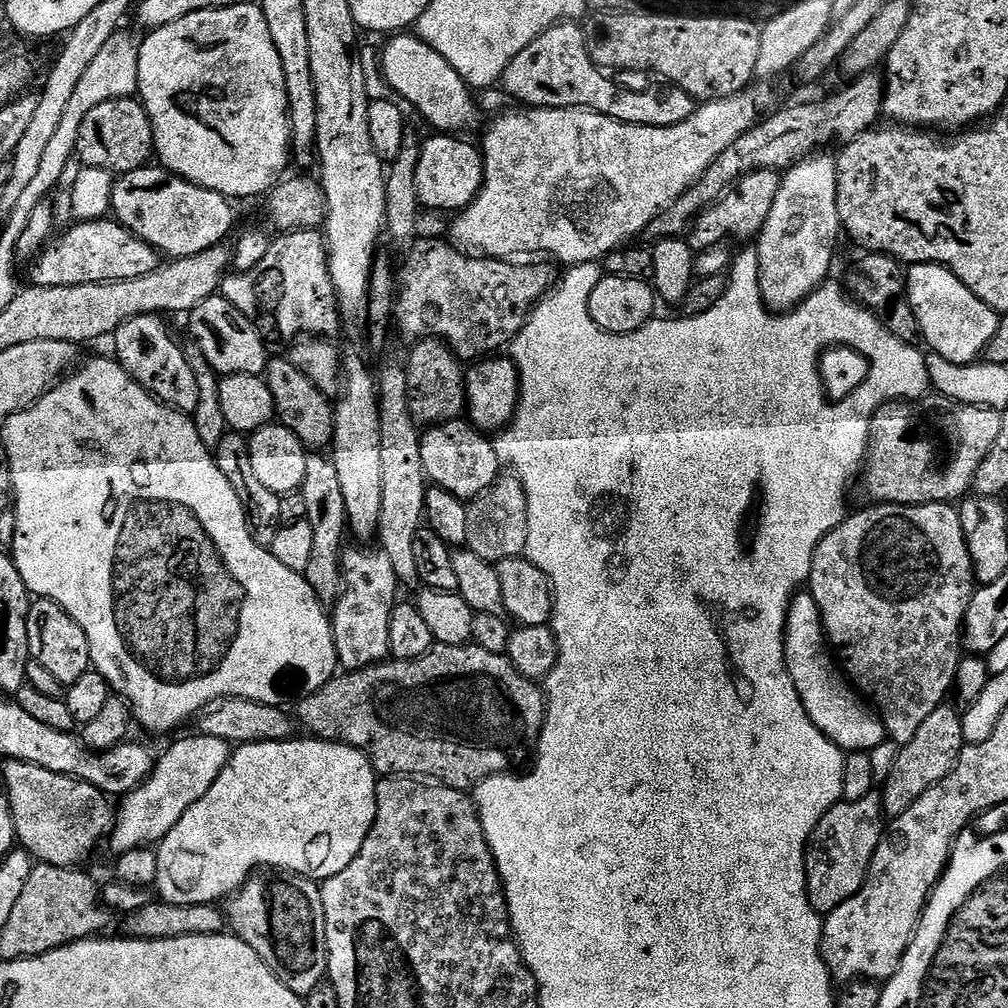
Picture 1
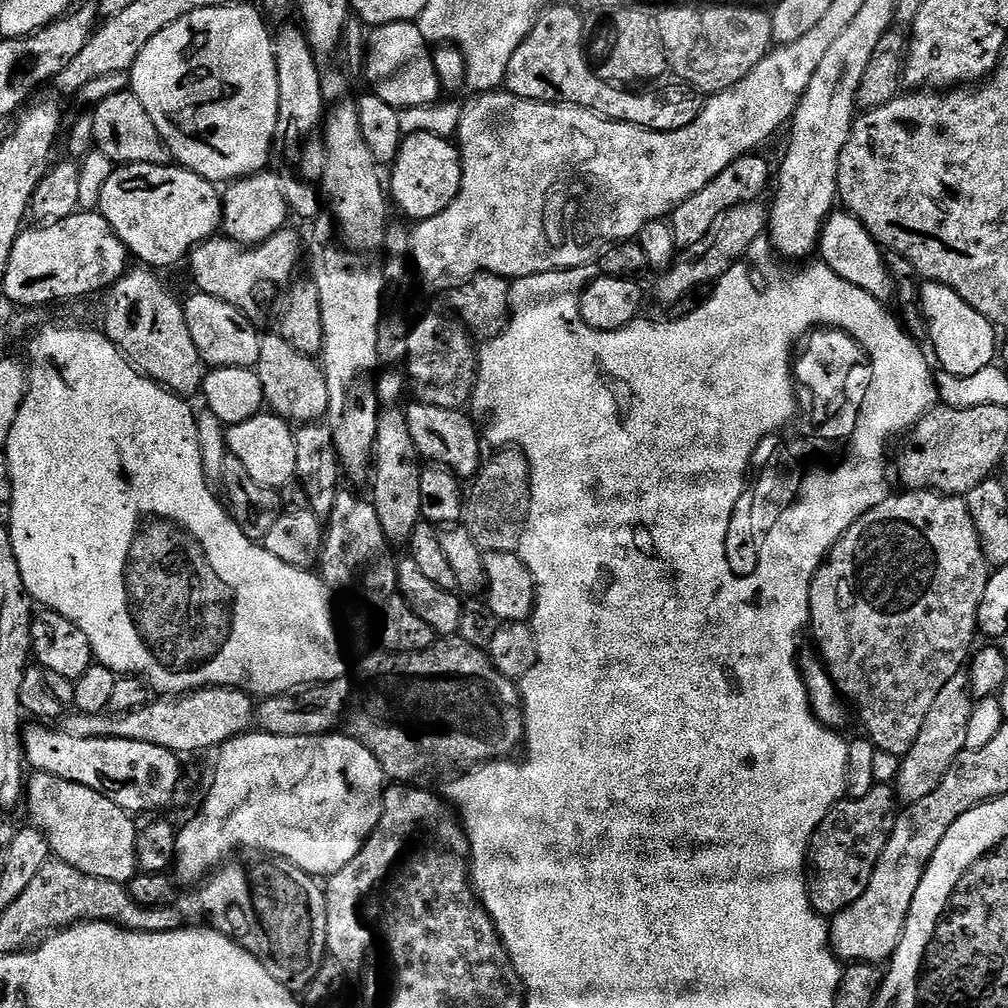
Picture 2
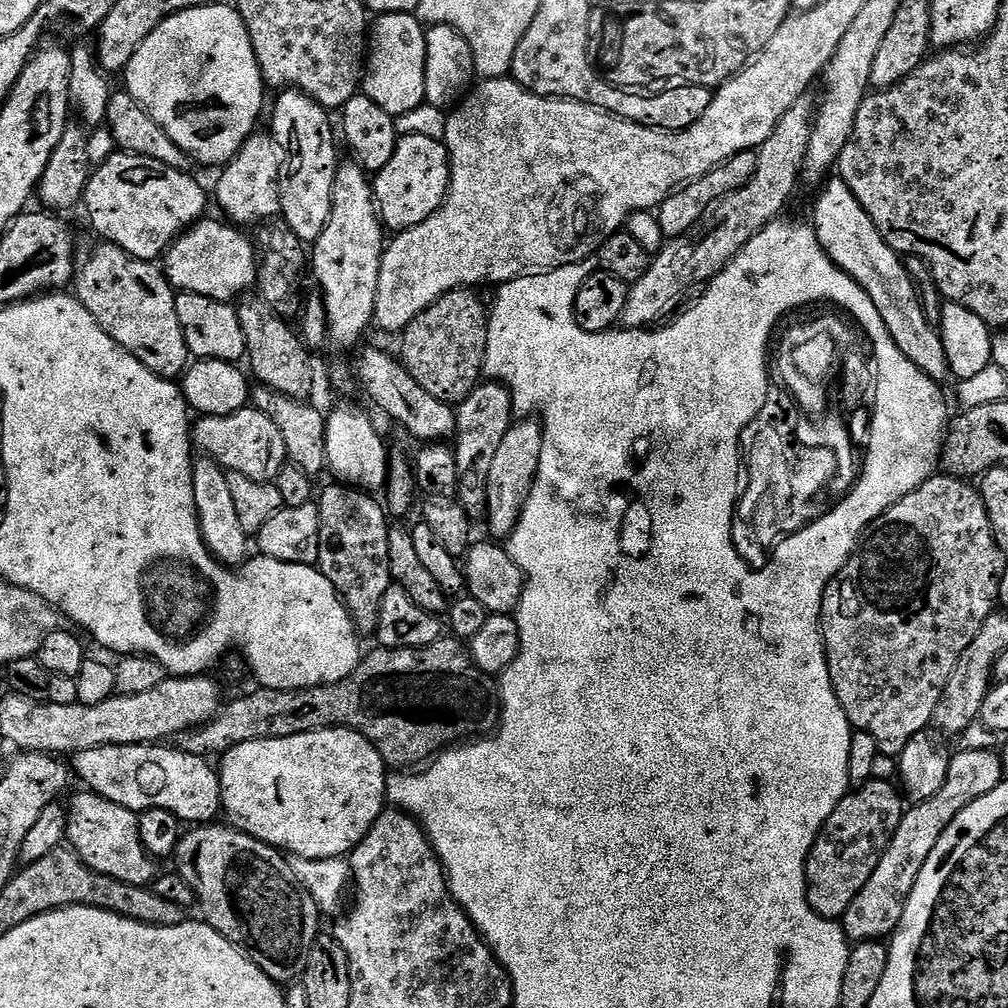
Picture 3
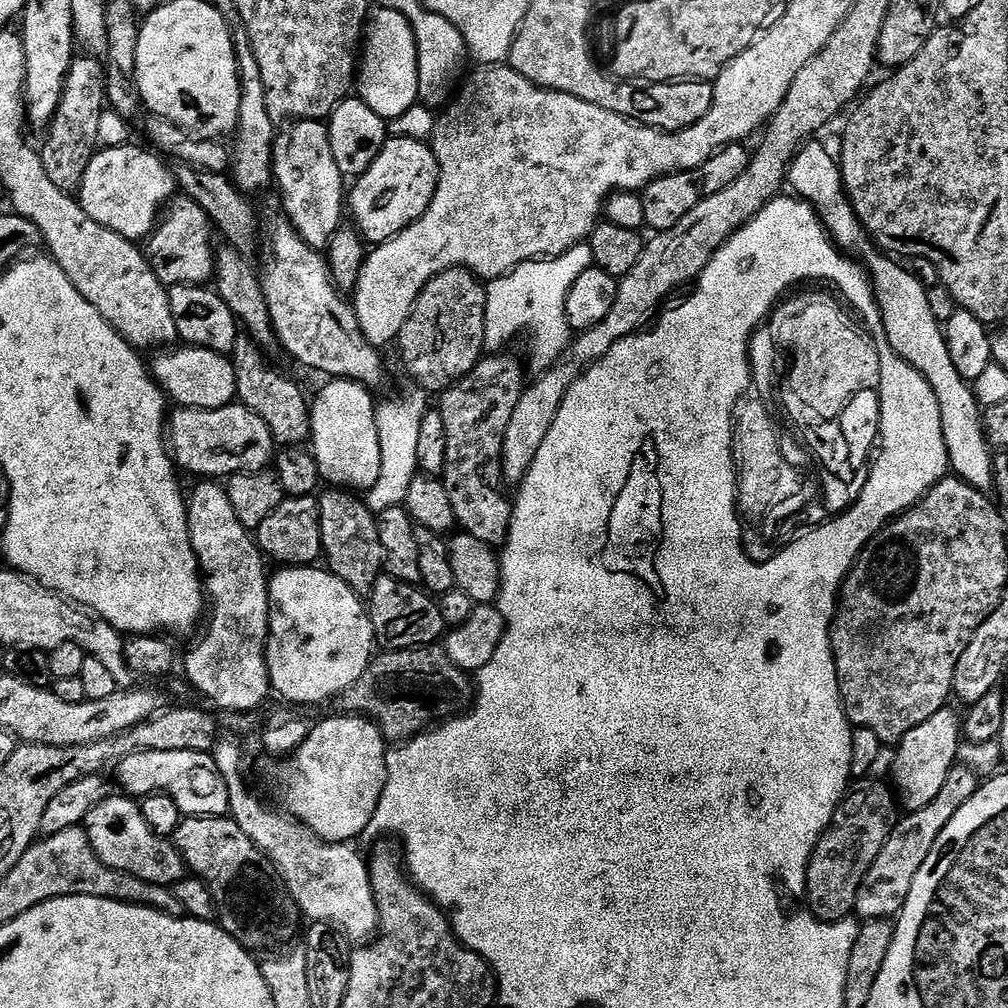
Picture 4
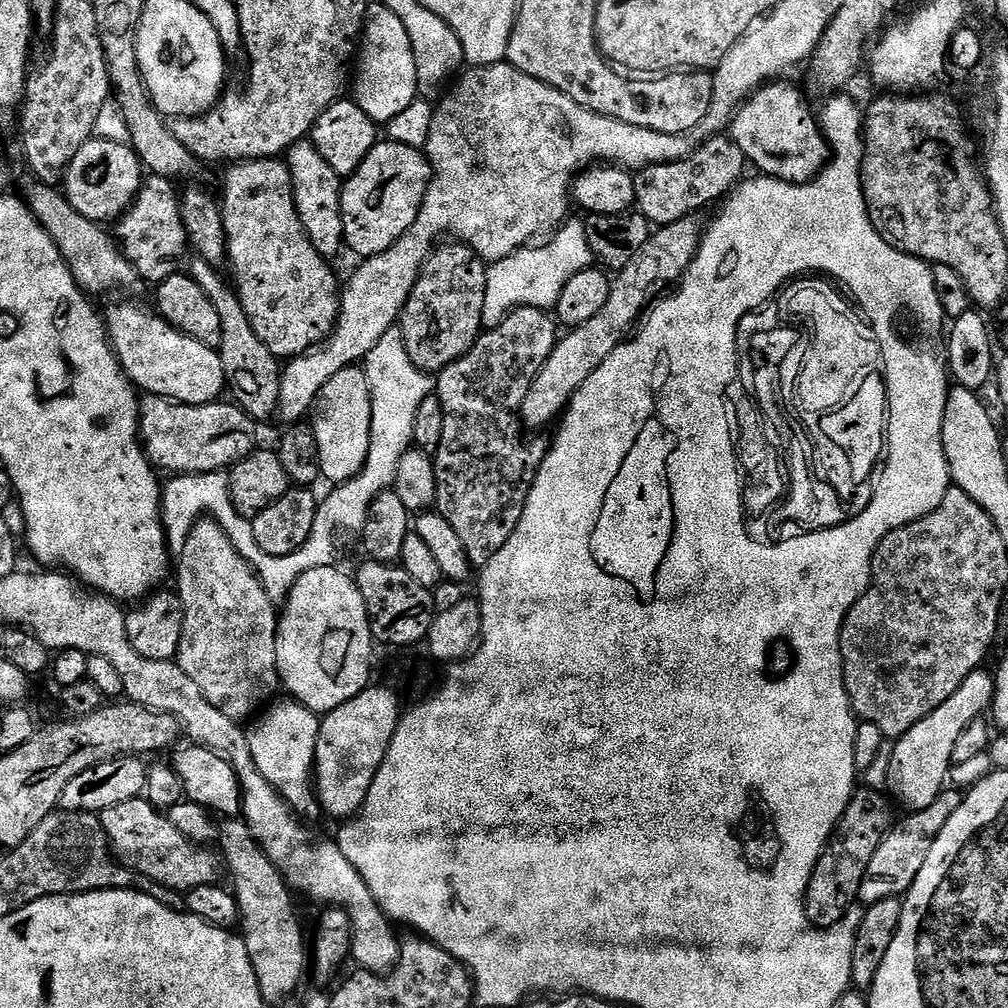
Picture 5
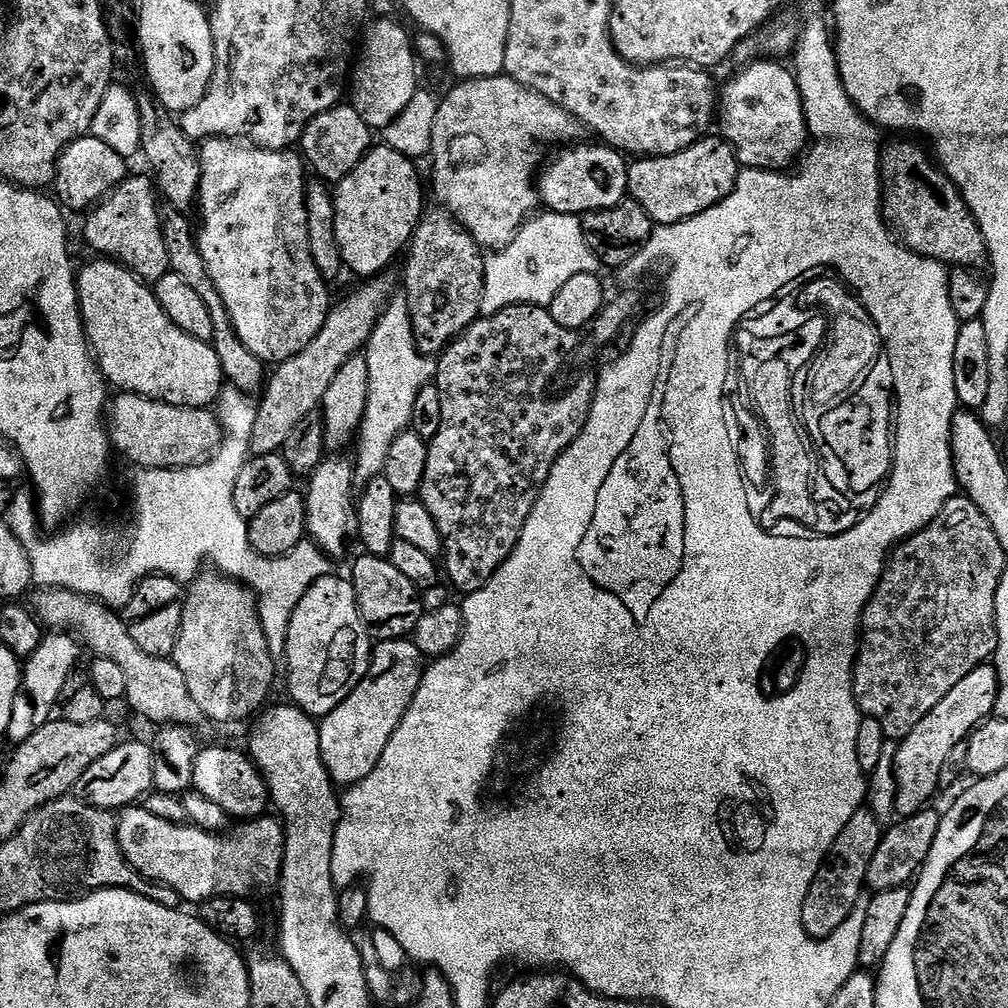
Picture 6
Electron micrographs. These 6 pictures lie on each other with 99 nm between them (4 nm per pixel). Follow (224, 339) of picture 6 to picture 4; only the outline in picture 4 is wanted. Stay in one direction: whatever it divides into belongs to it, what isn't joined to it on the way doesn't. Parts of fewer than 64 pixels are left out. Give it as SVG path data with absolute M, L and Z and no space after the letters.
M237 339L230 353L230 359L234 366L234 378L236 379L236 400L250 410L254 410L254 414L258 414L258 418L262 418L262 422L266 422L266 426L270 426L270 434L277 445L307 445L312 434L312 409L309 397L304 397L303 390L290 377L283 376L274 365L268 364L268 360L264 356L267 356L265 349L259 348L253 340Z

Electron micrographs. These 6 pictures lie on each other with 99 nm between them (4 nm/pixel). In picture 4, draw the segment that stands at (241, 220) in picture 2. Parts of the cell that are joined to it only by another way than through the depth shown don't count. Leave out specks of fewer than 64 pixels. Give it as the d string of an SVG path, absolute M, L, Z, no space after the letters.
M243 26L233 31L232 40L236 43L236 61L240 75L242 102L234 133L236 152L234 148L234 155L230 160L230 179L241 192L253 194L252 192L260 192L267 184L273 183L272 150L278 135L278 124L270 118L268 91L262 82L262 66L258 66L258 58L254 54L252 43Z

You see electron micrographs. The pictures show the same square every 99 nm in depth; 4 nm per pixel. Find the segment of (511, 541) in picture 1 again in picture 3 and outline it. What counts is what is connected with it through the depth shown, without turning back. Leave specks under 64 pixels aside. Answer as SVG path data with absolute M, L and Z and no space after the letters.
M520 418L512 425L512 429L502 438L502 446L498 446L498 454L494 454L494 466L490 466L490 478L486 490L486 521L488 520L489 537L507 538L512 535L524 504L536 479L536 471L542 458L542 442L544 429L536 418Z

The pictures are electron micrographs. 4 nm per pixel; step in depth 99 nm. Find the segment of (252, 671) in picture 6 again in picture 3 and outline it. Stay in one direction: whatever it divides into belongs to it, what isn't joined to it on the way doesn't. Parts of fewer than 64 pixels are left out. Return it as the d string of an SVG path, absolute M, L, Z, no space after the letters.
M201 455L192 466L192 481L194 482L194 506L198 514L200 523L200 533L206 545L212 552L212 555L225 566L240 566L249 559L248 544L250 548L250 538L242 530L237 510L234 506L234 498L230 495L230 482L228 481L228 472L221 466L217 460L211 460L206 455Z

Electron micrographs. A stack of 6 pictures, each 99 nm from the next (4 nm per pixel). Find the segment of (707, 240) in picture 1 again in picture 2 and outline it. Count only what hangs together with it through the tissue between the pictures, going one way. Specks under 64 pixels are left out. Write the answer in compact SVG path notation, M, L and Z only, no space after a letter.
M760 154L739 156L733 164L726 166L718 178L714 178L698 194L686 198L670 213L672 233L676 239L677 249L683 250L702 242L702 238L711 230L713 222L722 214L726 214L734 206L755 204L761 199L760 195L769 188L774 180L774 168L760 157Z

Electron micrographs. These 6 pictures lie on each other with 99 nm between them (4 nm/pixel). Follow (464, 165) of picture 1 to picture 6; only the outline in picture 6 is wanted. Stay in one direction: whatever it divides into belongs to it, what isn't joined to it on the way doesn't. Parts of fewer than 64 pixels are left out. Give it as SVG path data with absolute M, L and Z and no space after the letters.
M376 146L364 155L364 161L362 161L362 163L360 163L360 165L356 167L356 169L354 169L354 171L349 174L345 180L342 180L339 184L335 185L334 199L336 202L336 213L334 214L334 230L336 231L336 237L338 238L338 250L342 254L345 269L347 269L349 273L352 271L356 276L364 276L360 278L379 277L381 273L383 273L380 271L382 271L383 268L399 254L399 252L401 255L401 253L407 249L412 235L416 233L416 226L420 223L420 217L423 216L426 211L426 205L424 205L424 192L426 196L426 188L425 185L424 188L420 185L420 176L416 173L416 168L412 164L415 163L413 163L409 157L398 154L398 150L394 150L393 148L389 148L387 146Z

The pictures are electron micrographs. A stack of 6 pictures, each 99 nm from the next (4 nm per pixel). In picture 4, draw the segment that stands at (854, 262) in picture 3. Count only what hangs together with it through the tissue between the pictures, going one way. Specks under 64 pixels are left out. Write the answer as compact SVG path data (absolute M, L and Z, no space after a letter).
M816 143L805 144L788 167L786 180L793 188L791 191L816 209L836 247L845 254L851 254L866 269L890 346L907 364L914 366L914 370L918 370L926 382L930 382L938 398L938 410L942 413L942 436L946 442L951 471L970 486L981 490L991 489L994 449L988 443L982 405L976 399L973 385L964 380L950 356L945 329L930 310L922 282L905 265L903 268L899 259L877 247L852 209L852 201L844 190L839 159Z

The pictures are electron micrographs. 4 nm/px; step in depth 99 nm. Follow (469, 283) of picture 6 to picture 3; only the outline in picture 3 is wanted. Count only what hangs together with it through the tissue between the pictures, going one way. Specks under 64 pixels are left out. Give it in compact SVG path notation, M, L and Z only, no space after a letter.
M455 288L434 302L414 322L410 322L402 333L399 359L414 382L453 406L476 389L486 372L488 358L488 318L486 304L476 297L475 291Z

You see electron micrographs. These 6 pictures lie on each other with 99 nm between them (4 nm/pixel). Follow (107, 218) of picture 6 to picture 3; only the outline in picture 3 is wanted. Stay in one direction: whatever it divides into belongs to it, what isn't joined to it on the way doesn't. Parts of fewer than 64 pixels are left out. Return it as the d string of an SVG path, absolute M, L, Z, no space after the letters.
M208 219L197 220L177 236L162 257L162 271L177 293L202 294L202 298L232 302L257 283L258 249L231 223Z

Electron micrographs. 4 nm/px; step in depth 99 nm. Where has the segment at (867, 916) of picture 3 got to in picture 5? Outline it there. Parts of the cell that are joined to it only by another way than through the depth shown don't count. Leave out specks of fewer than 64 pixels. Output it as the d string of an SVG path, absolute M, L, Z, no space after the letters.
M945 790L940 793L926 810L908 812L905 820L893 823L888 837L874 850L874 858L870 858L870 866L866 869L866 878L862 878L860 887L861 905L867 906L874 902L882 902L886 898L900 898L908 893L914 878L918 878L918 870L922 870L926 857L930 855L930 846L942 834L942 826L954 818L954 810L958 810L961 793L956 790Z

